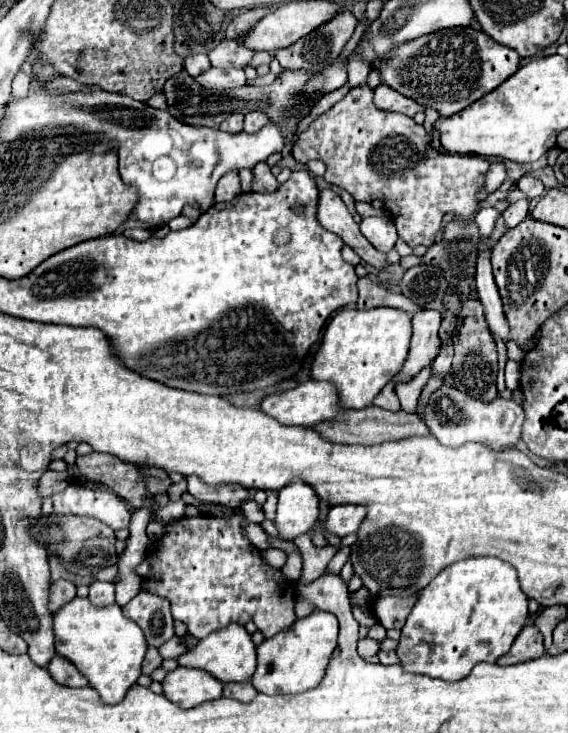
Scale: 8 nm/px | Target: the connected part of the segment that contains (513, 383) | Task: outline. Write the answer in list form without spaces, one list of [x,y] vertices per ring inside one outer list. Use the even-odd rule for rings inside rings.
[[[511,359],[507,361],[505,383],[507,383],[507,389],[511,389],[511,391],[519,389],[519,385],[521,385],[521,365],[517,361],[511,361]]]

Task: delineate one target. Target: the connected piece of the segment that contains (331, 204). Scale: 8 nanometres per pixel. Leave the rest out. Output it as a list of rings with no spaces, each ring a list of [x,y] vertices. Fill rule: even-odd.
[[[329,187],[325,191],[319,193],[319,203],[317,203],[317,221],[321,227],[325,227],[327,231],[339,235],[345,245],[353,247],[357,251],[357,255],[371,267],[385,271],[389,267],[387,263],[387,255],[379,253],[377,249],[373,249],[367,239],[361,235],[359,225],[355,223],[355,219],[351,217],[351,213],[347,211],[345,203],[341,201],[341,197]]]

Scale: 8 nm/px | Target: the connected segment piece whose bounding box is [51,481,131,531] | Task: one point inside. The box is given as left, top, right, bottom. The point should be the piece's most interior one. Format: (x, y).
(75, 500)

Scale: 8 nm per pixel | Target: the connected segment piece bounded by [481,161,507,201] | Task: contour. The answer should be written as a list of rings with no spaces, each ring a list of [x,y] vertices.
[[[495,161],[493,165],[491,165],[491,171],[487,173],[487,183],[485,183],[485,193],[481,195],[481,201],[489,195],[489,193],[493,193],[495,189],[499,189],[501,187],[501,183],[505,181],[505,177],[507,177],[507,171],[505,171],[505,163],[503,161]]]

